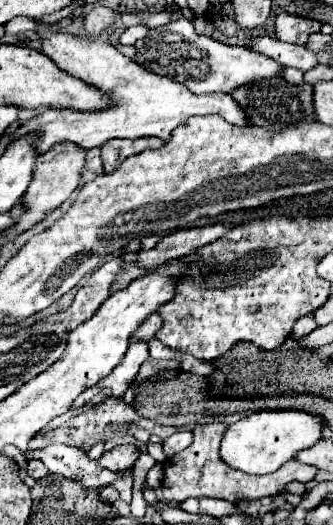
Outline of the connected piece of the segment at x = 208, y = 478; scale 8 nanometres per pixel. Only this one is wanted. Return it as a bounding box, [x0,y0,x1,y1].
[162,422,316,502]

